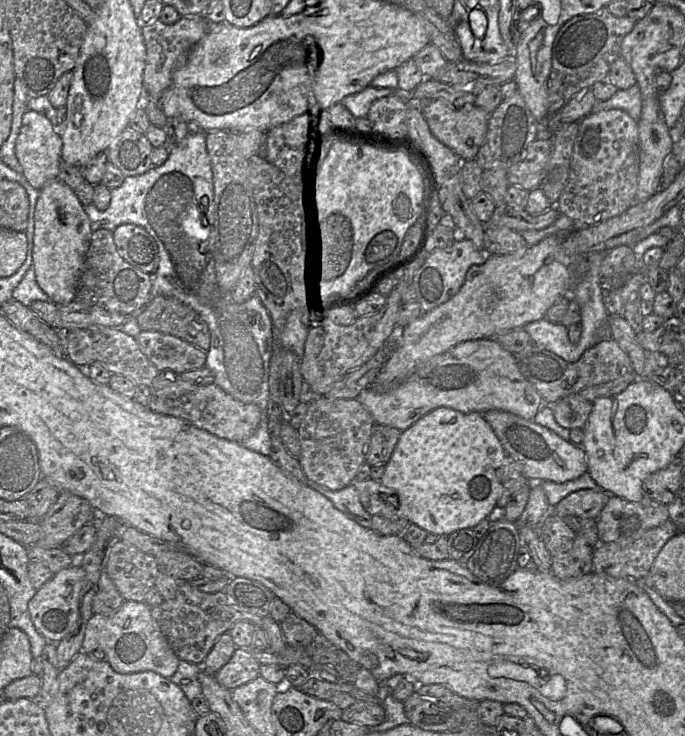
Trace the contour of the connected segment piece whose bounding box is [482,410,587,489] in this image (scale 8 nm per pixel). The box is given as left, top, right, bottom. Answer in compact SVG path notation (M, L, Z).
M490 410L482 415L493 429L506 454L513 457L521 466L524 476L530 481L530 489L534 481L564 483L587 472L585 451L573 445L571 441L563 440L551 430L505 411Z

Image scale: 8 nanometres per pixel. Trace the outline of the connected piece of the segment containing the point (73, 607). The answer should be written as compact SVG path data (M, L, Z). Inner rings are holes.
M70 566L55 573L39 588L28 603L31 620L47 643L58 643L68 635L79 618L80 591L83 587L85 571L81 566Z

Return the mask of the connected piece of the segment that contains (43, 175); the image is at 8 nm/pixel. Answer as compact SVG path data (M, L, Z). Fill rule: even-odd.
M27 109L22 117L22 125L15 145L15 155L27 182L40 190L59 175L62 138L55 132L51 121L38 112Z

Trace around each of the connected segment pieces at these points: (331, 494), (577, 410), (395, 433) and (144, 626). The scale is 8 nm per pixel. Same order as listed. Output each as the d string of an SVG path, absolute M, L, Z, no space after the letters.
M307 480L307 486L327 497L348 518L365 528L371 529L372 515L364 509L355 484L350 484L341 490L329 490L311 480Z
M576 393L552 403L551 410L560 426L569 430L583 429L592 410L592 403Z
M378 425L372 429L366 463L371 466L386 465L401 435L397 428Z
M125 600L111 615L92 615L86 622L85 636L79 652L95 657L96 650L102 650L104 660L121 674L153 671L170 679L180 662L144 601Z

